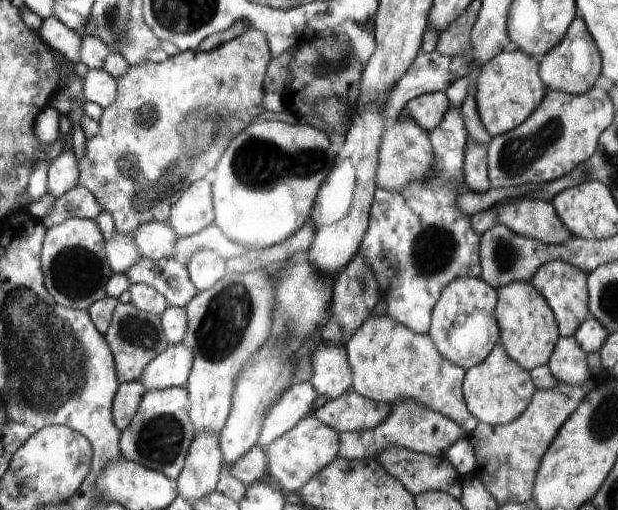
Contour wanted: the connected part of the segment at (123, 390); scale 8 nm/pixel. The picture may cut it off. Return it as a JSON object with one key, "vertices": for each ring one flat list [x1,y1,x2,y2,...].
{"vertices":[[139,381,124,382,119,385,112,402,112,417,118,430,123,431,131,424,145,393,146,389]]}

